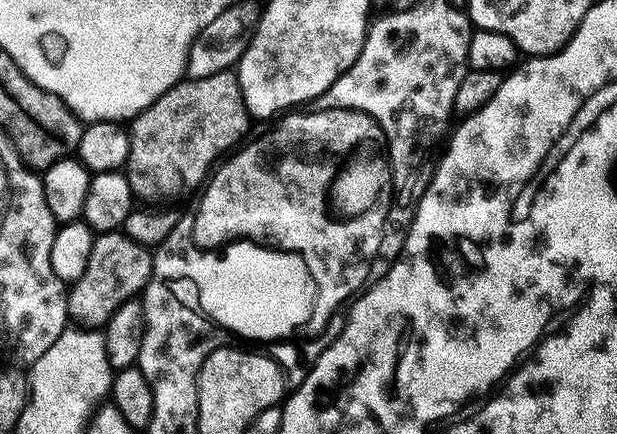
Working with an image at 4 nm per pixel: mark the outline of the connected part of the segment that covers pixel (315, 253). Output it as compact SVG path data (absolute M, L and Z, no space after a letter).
M352 110L310 111L309 115L285 114L273 131L233 150L211 172L200 199L201 211L193 217L190 229L202 245L214 245L238 233L252 235L242 239L280 245L284 255L294 255L306 263L310 283L318 297L322 295L324 305L324 311L316 311L310 331L323 336L340 303L347 304L348 295L355 296L370 276L360 271L356 255L348 255L340 247L324 247L324 216L320 215L322 177L327 176L336 151L344 151L352 143Z

